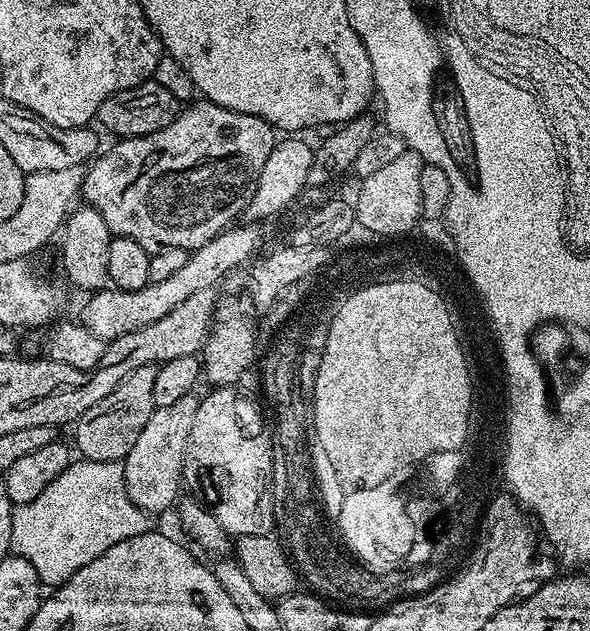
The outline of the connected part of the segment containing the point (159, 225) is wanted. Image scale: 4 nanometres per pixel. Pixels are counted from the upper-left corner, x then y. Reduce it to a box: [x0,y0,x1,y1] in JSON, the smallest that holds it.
[81,99,276,251]

